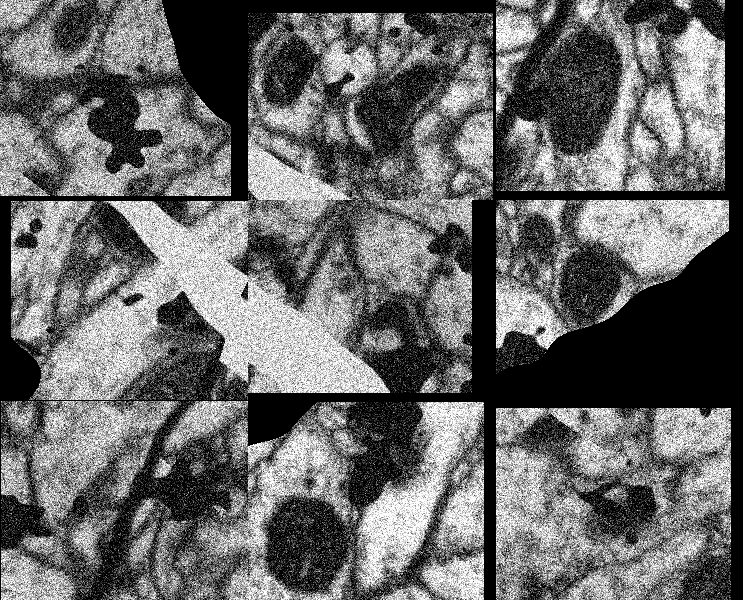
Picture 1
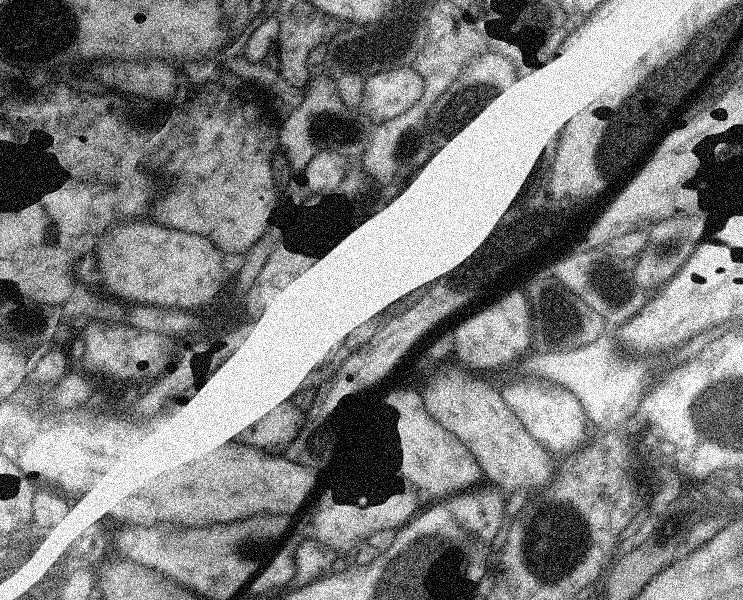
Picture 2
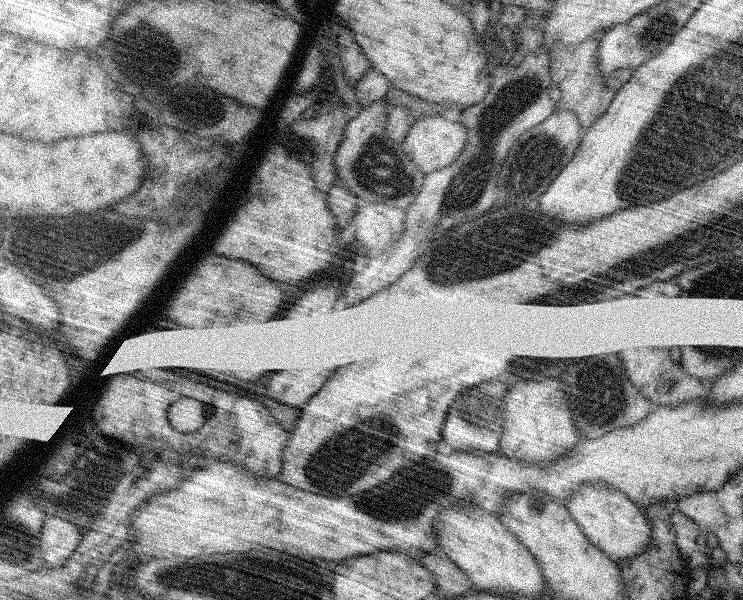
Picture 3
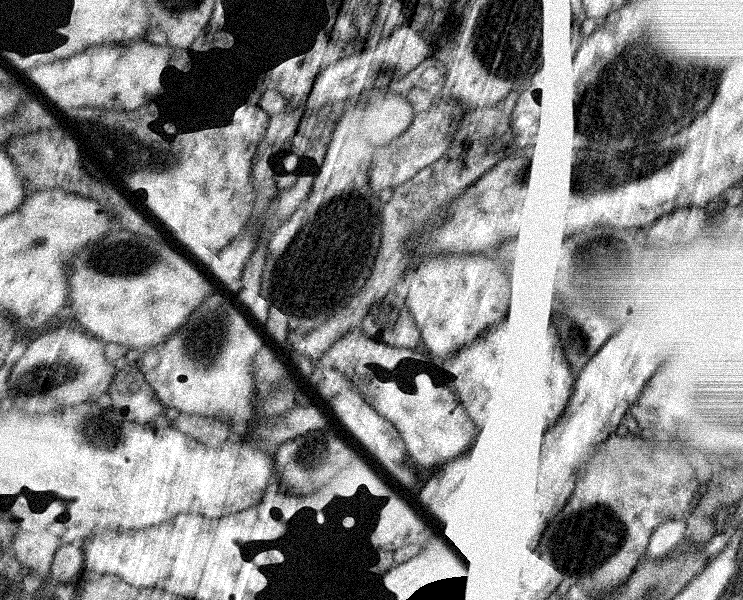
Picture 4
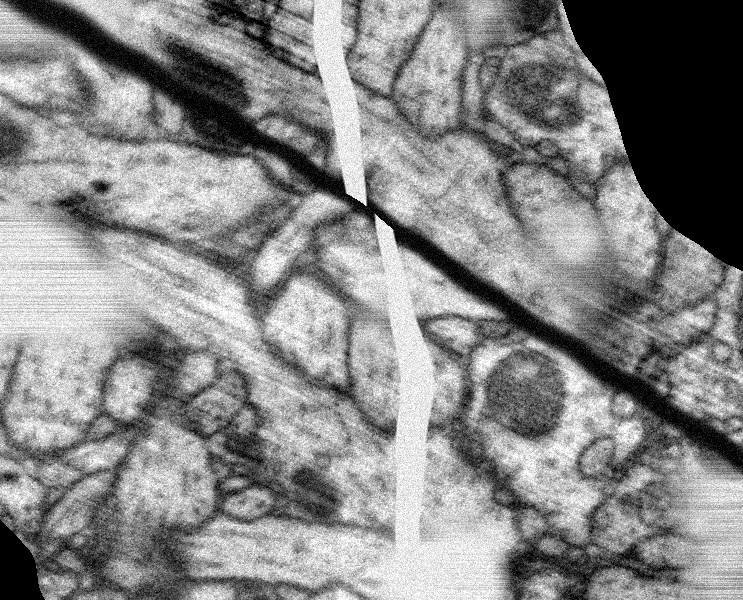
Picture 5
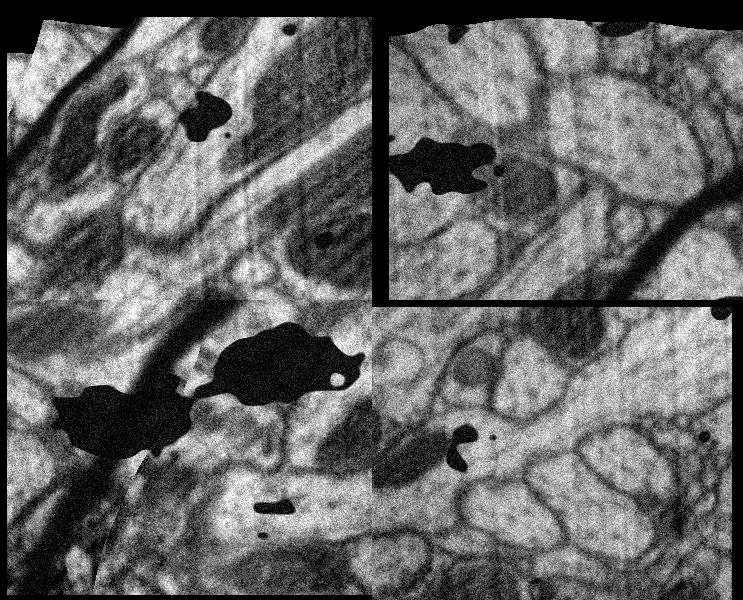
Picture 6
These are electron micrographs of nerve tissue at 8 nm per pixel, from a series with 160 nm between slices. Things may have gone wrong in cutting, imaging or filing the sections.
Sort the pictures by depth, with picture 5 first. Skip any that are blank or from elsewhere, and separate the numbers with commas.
5, 6, 3, 2, 1, 4

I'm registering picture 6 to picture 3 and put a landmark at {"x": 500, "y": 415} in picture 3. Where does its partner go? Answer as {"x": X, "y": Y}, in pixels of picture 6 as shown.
{"x": 486, "y": 365}

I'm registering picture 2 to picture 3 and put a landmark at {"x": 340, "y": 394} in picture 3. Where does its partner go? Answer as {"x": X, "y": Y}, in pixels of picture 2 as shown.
{"x": 348, "y": 365}

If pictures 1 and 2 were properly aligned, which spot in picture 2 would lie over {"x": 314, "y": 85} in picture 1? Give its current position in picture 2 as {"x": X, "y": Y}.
{"x": 437, "y": 96}

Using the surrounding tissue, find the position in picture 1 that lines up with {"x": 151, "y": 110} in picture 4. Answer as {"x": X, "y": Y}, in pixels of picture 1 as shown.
{"x": 558, "y": 586}

